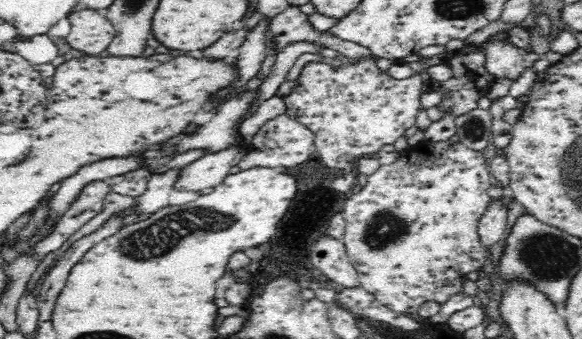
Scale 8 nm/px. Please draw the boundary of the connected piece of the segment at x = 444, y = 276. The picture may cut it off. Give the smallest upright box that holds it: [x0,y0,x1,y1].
[341,137,493,316]

